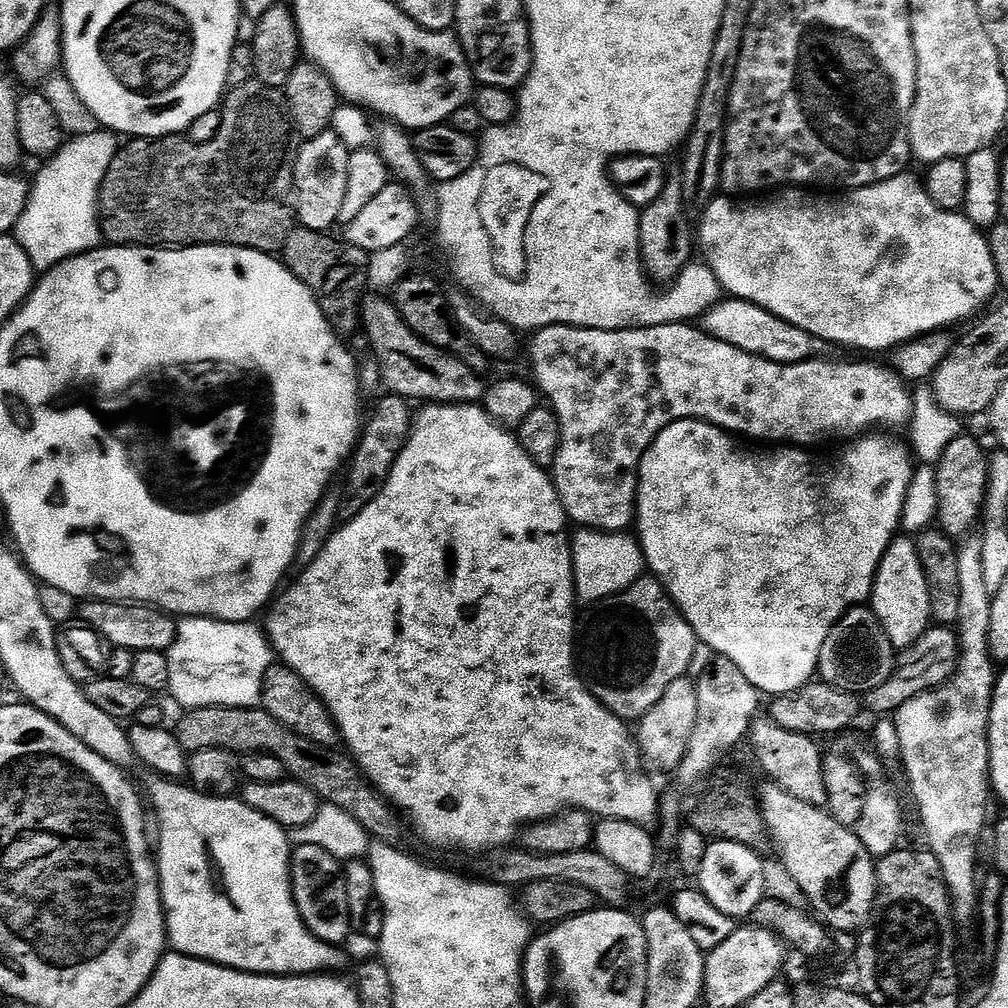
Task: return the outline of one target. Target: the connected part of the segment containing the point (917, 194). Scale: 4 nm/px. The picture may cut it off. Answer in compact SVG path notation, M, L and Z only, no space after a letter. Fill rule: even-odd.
M911 174L895 176L881 184L871 184L865 188L849 191L846 198L848 200L848 206L856 206L856 208L763 208L759 202L737 202L733 208L705 208L702 213L702 219L704 219L704 221L700 224L700 232L698 228L698 244L699 247L700 244L704 247L704 252L708 255L708 260L706 260L707 267L714 270L714 274L720 280L721 289L723 289L725 293L731 294L735 299L747 300L750 304L757 304L759 308L764 308L768 312L773 312L779 320L784 320L787 324L798 326L802 330L806 330L810 333L811 336L816 336L819 340L828 341L829 345L836 346L836 344L845 344L848 348L861 348L864 352L886 351L885 353L887 353L889 350L899 348L901 344L908 343L909 340L919 340L922 336L939 333L941 330L947 329L944 328L947 324L956 324L959 320L970 319L971 316L995 294L995 292L998 292L996 267L994 266L992 251L988 245L987 235L985 235L981 229L977 228L967 216L960 212L943 212L943 210L930 198L927 187L925 187L921 181L919 184Z

